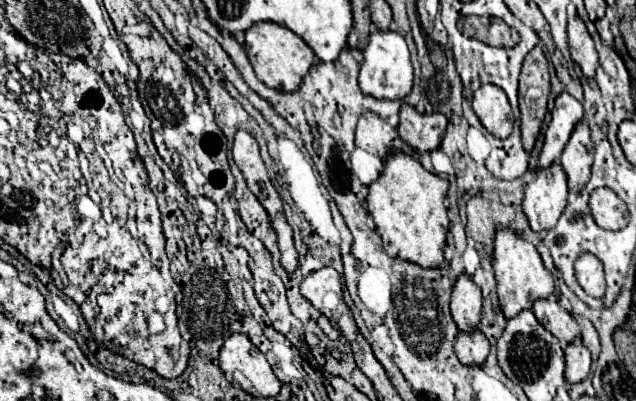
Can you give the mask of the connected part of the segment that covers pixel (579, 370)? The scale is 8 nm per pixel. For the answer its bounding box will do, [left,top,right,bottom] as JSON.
[565,340,591,382]

